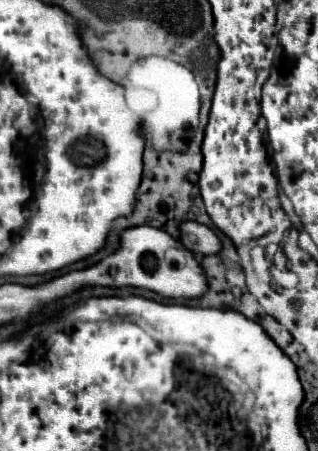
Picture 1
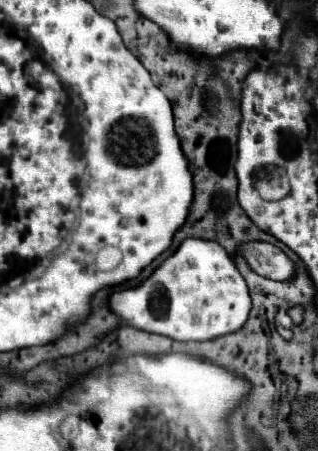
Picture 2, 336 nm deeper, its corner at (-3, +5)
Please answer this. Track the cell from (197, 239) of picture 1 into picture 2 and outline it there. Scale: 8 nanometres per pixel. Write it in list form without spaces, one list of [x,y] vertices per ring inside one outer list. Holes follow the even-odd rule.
[[[251,242],[247,246],[241,246],[241,252],[249,266],[271,280],[293,280],[295,278],[295,264],[293,260],[277,246],[267,242]]]

